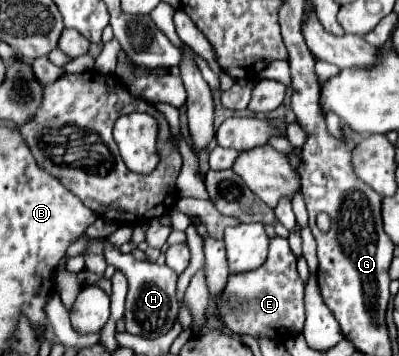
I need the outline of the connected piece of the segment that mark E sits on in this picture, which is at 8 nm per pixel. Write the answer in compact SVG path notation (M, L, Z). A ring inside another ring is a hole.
M279 235L271 237L269 257L259 269L243 275L229 275L227 293L223 293L223 301L219 301L215 309L223 309L219 317L233 333L247 333L253 337L263 335L269 339L279 339L275 327L291 327L293 333L301 333L305 321L303 281L297 273L297 257L293 255L289 241Z

